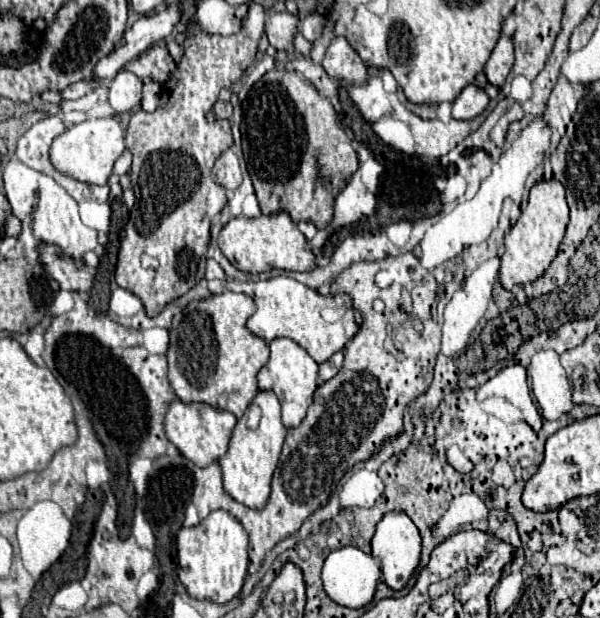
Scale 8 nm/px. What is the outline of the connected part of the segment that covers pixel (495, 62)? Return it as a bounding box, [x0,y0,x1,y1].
[484,37,514,87]

